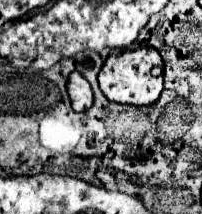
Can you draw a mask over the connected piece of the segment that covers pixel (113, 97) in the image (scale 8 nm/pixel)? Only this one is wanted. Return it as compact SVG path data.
M149 46L113 52L99 72L99 88L111 102L135 106L153 104L163 90L163 58L155 48Z

